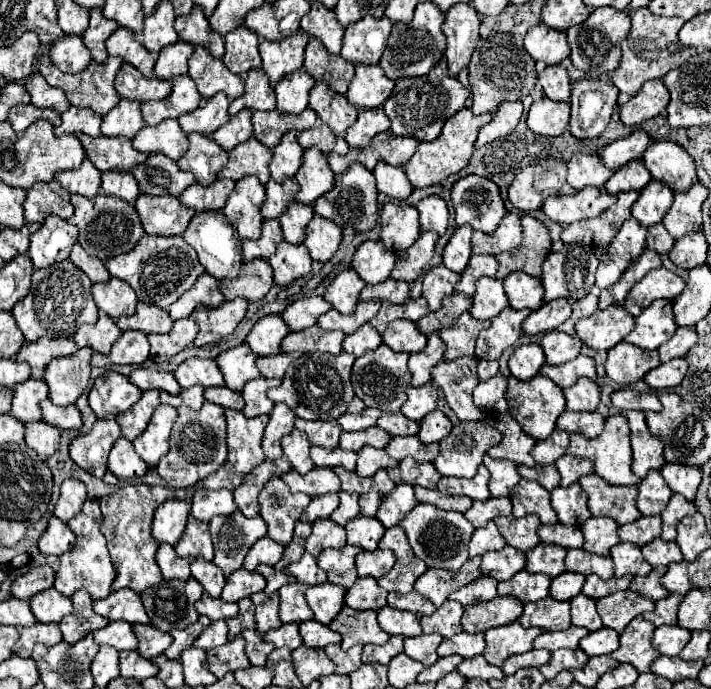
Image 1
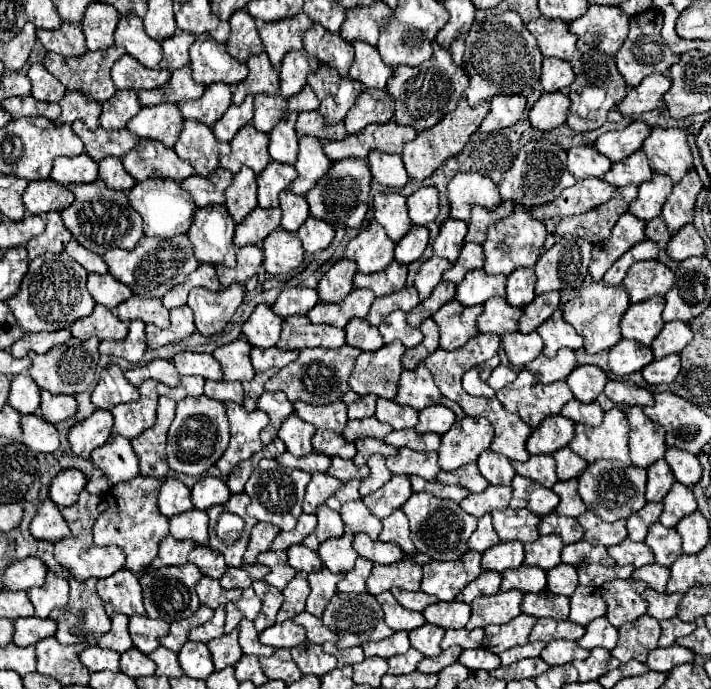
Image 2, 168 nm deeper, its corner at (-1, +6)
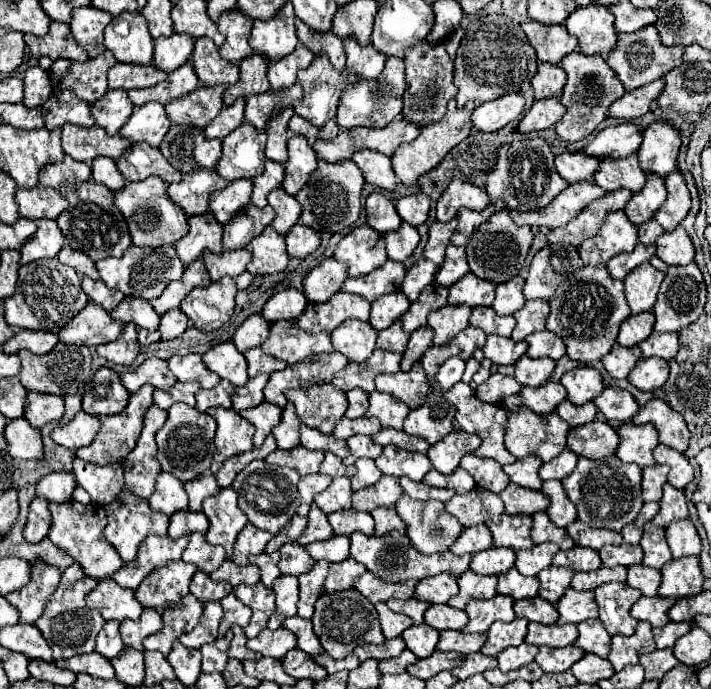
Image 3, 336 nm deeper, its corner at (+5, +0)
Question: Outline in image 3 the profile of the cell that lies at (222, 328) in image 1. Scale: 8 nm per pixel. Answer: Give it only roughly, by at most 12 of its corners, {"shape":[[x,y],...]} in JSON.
{"shape":[[232,277],[190,291],[180,309],[202,333],[234,313]]}

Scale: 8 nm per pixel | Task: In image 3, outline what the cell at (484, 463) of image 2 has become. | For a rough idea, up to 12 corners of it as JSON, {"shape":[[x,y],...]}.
{"shape":[[466,455],[460,467],[474,477],[478,487],[492,493],[510,483],[494,459]]}

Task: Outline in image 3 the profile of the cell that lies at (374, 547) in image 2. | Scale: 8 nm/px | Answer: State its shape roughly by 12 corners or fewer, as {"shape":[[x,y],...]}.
{"shape":[[400,533],[350,537],[350,557],[384,581],[468,571],[470,555],[422,555]]}

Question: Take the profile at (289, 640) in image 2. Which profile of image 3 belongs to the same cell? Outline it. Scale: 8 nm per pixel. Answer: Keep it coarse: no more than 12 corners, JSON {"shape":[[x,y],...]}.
{"shape":[[264,629],[248,639],[248,649],[284,659],[296,647],[286,629]]}

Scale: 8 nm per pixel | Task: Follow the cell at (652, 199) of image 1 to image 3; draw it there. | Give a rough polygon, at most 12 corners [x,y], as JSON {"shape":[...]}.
{"shape":[[646,175],[624,213],[634,225],[666,203],[664,179]]}

